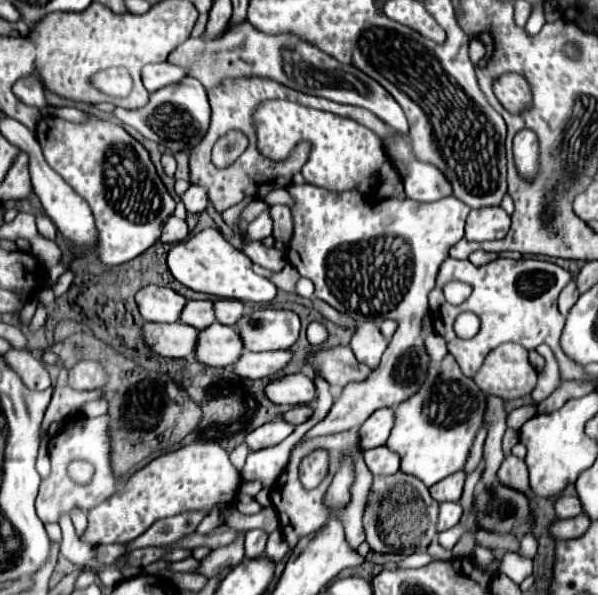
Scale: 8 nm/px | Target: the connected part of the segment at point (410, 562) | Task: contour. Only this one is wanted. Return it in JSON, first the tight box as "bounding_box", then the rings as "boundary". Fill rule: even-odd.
{"bounding_box":[400,552,436,568],"boundary":[[[420,552],[420,554],[412,554],[412,556],[406,556],[400,566],[402,568],[418,568],[418,566],[426,566],[430,562],[434,562],[436,558],[432,558],[428,552]]]}

